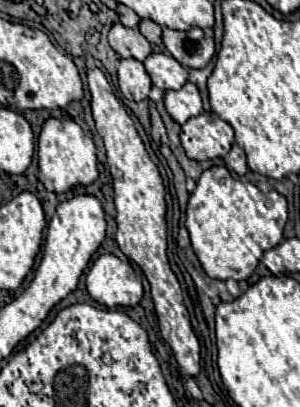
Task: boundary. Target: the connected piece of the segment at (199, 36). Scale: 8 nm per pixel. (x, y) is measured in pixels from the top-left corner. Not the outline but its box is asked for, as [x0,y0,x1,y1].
[162,27,216,69]

